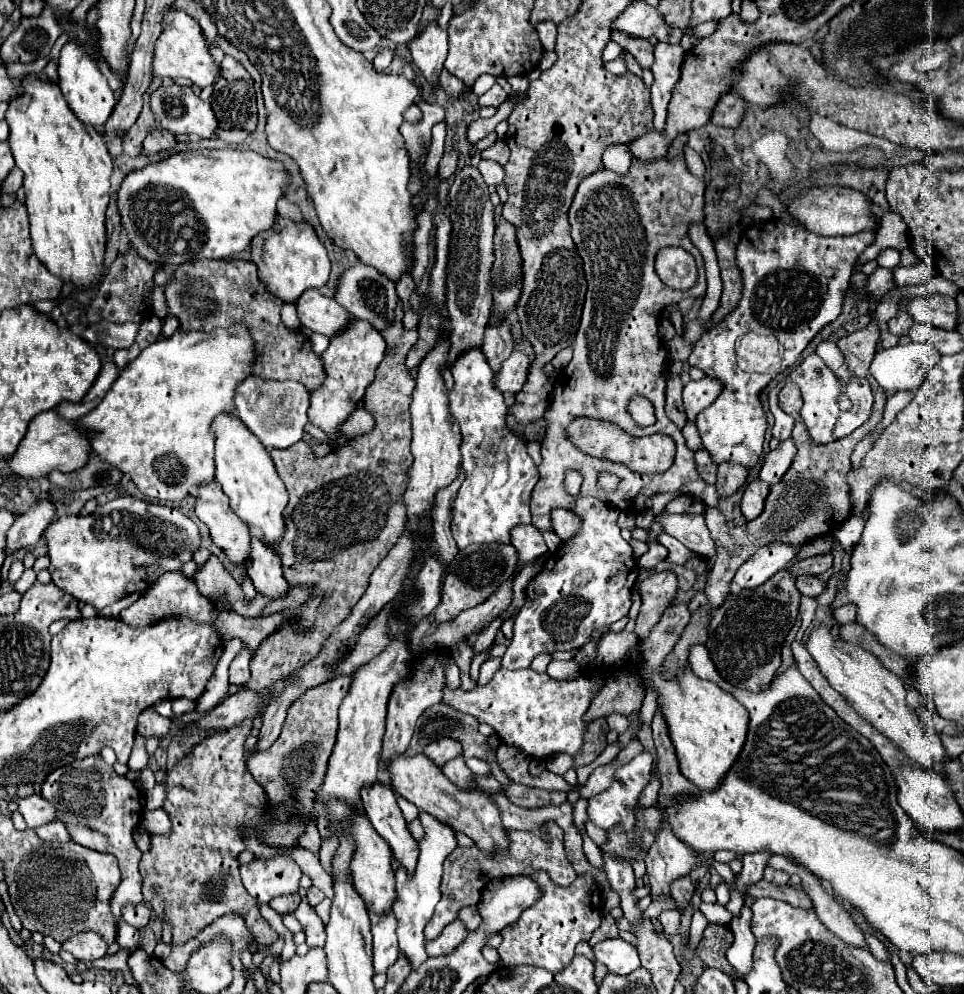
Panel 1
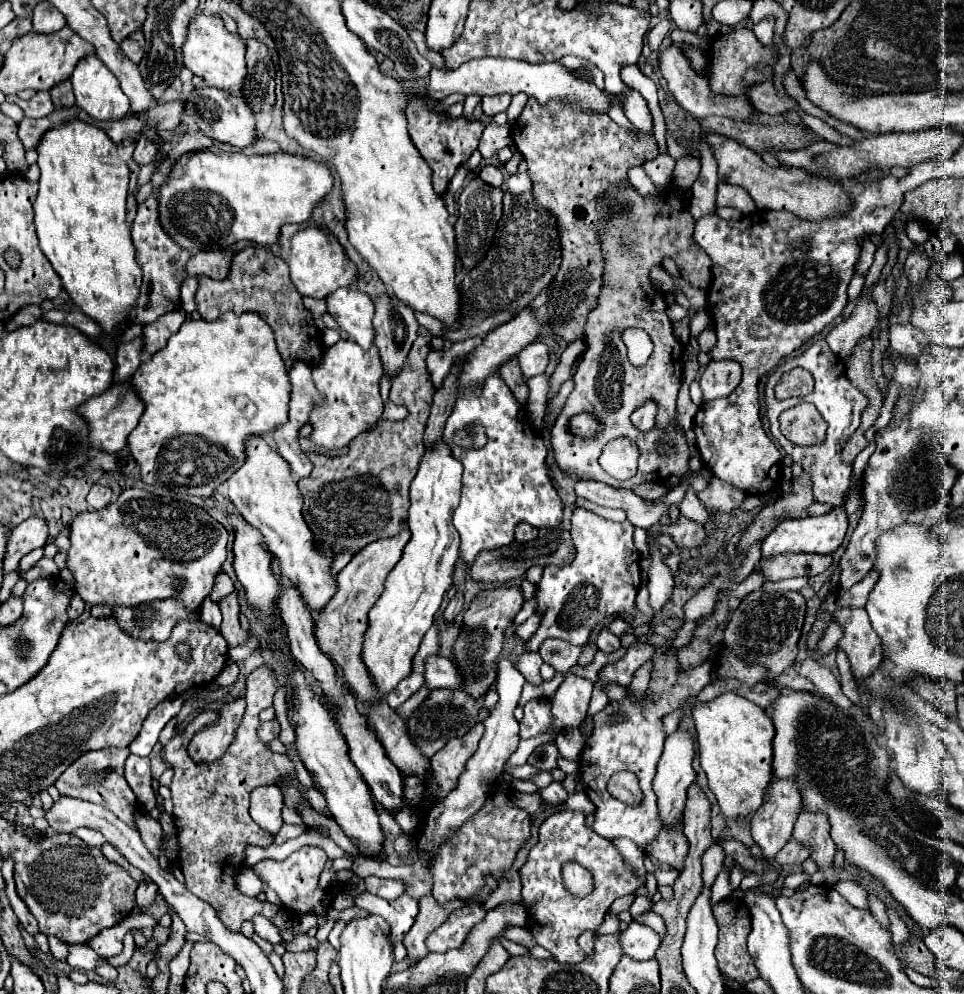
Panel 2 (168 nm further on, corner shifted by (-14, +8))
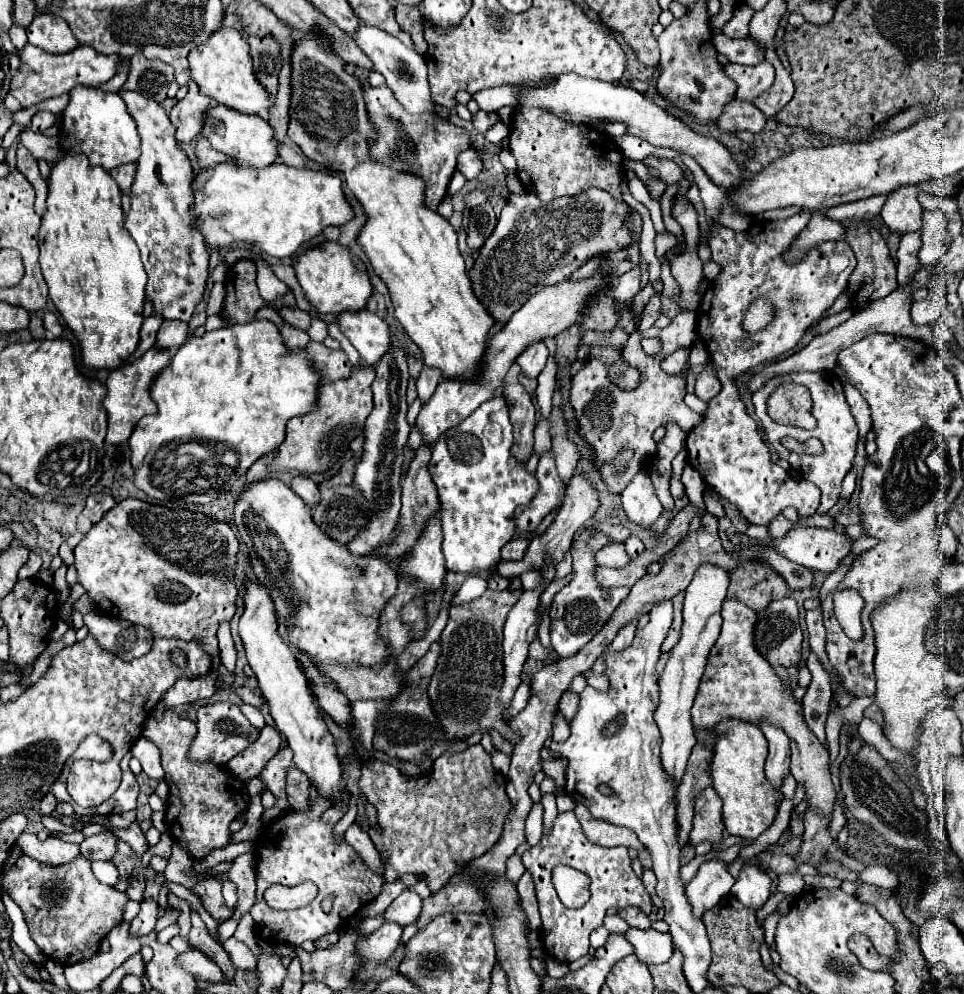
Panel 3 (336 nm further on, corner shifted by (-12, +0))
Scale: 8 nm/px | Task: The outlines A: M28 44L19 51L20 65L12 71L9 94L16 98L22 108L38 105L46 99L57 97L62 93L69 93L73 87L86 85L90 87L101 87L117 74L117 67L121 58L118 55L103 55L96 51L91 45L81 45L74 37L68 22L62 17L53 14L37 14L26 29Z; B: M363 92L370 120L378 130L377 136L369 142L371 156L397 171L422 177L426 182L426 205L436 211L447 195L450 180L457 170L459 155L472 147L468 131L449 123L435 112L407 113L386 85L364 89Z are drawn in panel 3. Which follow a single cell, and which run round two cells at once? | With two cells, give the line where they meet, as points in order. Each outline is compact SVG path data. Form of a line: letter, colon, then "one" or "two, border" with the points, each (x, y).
A: two, border (28, 43), (52, 53), (66, 52), (79, 44)
B: one

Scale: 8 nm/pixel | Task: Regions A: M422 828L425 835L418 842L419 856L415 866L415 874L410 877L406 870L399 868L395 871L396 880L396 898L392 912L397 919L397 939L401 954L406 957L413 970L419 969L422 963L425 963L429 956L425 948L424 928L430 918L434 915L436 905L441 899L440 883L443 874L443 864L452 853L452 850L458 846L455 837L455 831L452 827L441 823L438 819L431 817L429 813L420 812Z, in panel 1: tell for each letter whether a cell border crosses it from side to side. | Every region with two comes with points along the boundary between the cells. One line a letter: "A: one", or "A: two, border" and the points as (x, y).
A: one

